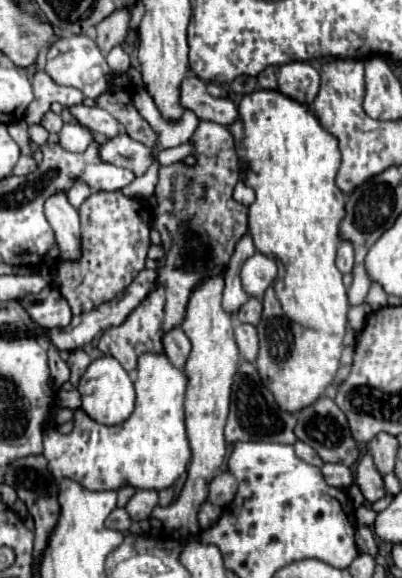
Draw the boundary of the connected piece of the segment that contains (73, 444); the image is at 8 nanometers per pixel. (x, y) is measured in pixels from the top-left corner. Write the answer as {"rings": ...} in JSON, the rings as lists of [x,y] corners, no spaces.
{"rings":[[[144,353],[138,359],[136,367],[136,409],[134,413],[120,425],[108,427],[92,421],[82,409],[74,413],[74,429],[70,435],[62,435],[55,428],[44,432],[44,457],[48,459],[48,469],[56,481],[70,477],[84,485],[90,491],[118,491],[124,485],[132,485],[136,489],[154,489],[160,491],[170,487],[184,471],[190,459],[190,445],[186,437],[184,425],[184,393],[188,387],[188,375],[174,367],[164,353]]]}

